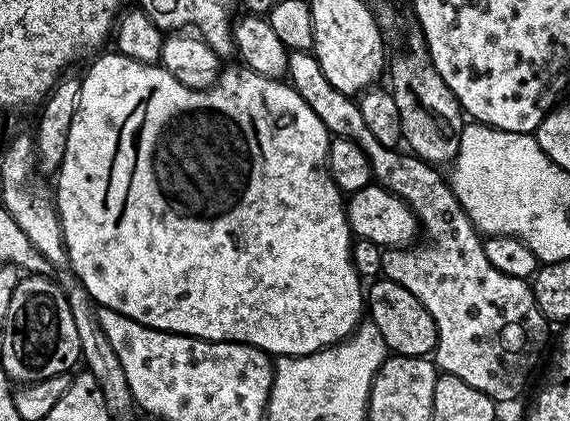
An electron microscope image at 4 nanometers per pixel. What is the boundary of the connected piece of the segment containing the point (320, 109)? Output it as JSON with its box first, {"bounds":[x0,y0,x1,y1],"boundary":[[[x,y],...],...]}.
{"bounds":[287,51,550,405],"boundary":[[[290,51],[287,61],[289,86],[311,105],[311,109],[319,116],[319,121],[329,130],[330,136],[348,136],[357,143],[359,149],[369,159],[372,178],[380,186],[395,193],[415,213],[423,238],[407,247],[390,247],[381,257],[381,275],[395,281],[407,289],[407,293],[415,293],[419,301],[423,301],[423,309],[431,313],[437,326],[437,349],[435,362],[444,374],[459,377],[467,381],[467,385],[479,389],[479,393],[487,393],[494,403],[504,405],[517,399],[525,391],[541,354],[545,351],[545,342],[549,339],[550,324],[543,317],[539,305],[535,305],[532,286],[519,277],[509,277],[491,265],[485,252],[485,239],[473,222],[467,217],[463,205],[459,205],[459,197],[455,197],[449,180],[440,175],[438,168],[432,163],[423,161],[417,155],[405,149],[394,149],[379,145],[375,137],[371,137],[371,129],[363,121],[358,100],[339,93],[323,69],[319,69],[319,61],[312,51]]]}

